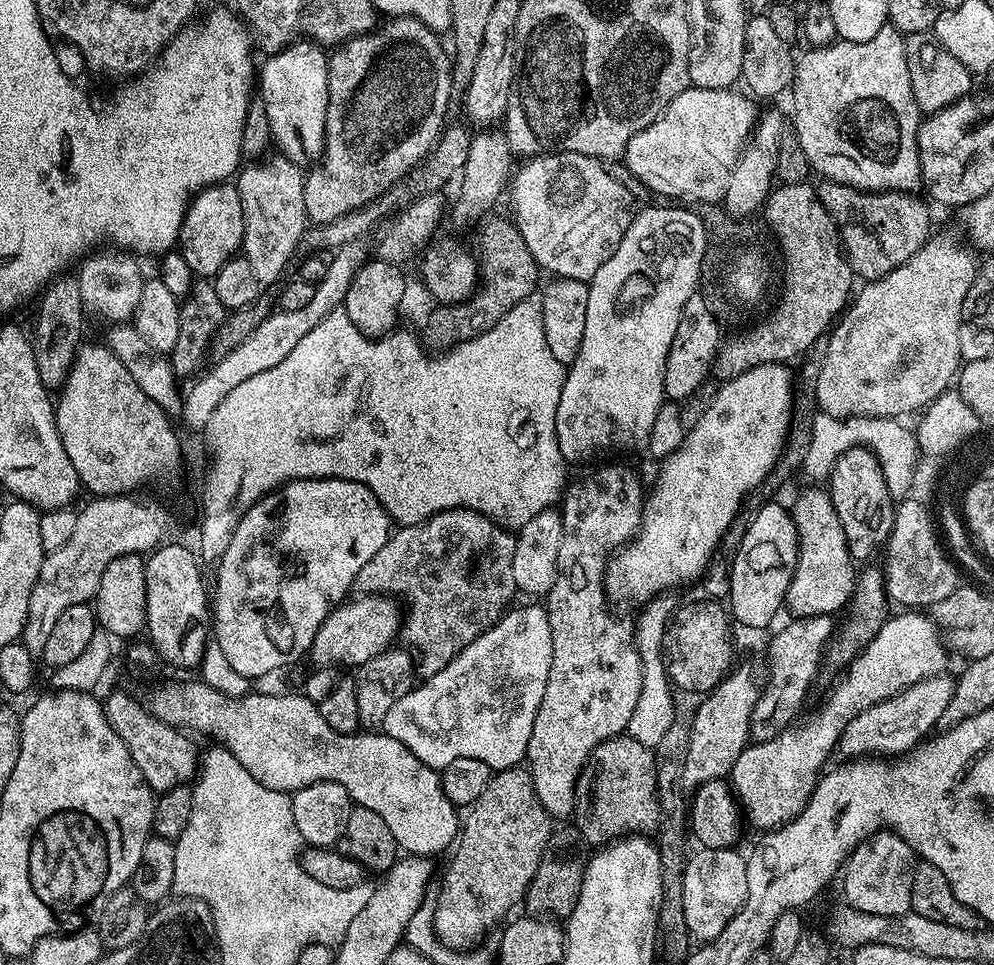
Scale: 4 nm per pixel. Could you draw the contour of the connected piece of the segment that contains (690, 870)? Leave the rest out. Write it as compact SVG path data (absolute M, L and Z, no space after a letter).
M701 847L687 857L682 882L682 905L688 925L716 924L723 926L730 922L736 909L741 908L750 888L749 861L744 861L736 853L735 847L731 848L705 848Z

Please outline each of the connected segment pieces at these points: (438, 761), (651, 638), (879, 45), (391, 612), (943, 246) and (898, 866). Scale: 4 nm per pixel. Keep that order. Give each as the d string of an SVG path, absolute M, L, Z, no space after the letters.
M528 602L525 608L509 607L508 611L500 617L500 620L492 628L486 629L474 642L470 642L450 663L443 665L437 672L431 673L424 685L413 687L406 696L401 696L394 706L390 706L390 714L382 721L383 731L390 738L398 738L402 746L406 746L419 760L430 767L442 770L450 762L458 758L478 758L478 762L486 762L493 770L503 770L517 767L528 755L528 743L530 742L530 730L534 726L534 714L538 714L538 706L542 702L542 694L546 694L546 678L550 674L550 662L552 661L552 635L550 634L550 622L548 621L547 607L540 608L536 602Z
M670 592L657 593L641 607L643 608L638 622L634 626L634 639L643 662L643 690L631 715L627 735L641 742L650 749L659 747L662 734L666 734L675 721L675 695L668 676L665 674L664 659L661 654L662 634L665 632L667 615L676 605L677 597Z
M885 26L870 38L870 42L837 39L825 48L809 47L804 50L808 52L801 56L799 53L790 85L790 120L798 134L798 142L802 142L802 150L806 150L808 166L813 173L821 172L819 175L823 179L837 180L864 192L912 194L921 187L916 132L922 113L914 102L914 90L910 86L908 48L904 40L905 33Z
M360 594L355 598L357 600L349 599L343 604L337 604L322 626L318 626L310 649L310 657L317 669L355 670L361 664L370 662L370 658L389 651L391 644L388 643L395 636L397 639L402 626L402 614L398 608L388 608L389 601L383 596Z
M940 232L929 235L928 240L915 252L909 260L902 262L894 270L890 270L877 280L865 283L860 293L855 293L854 299L847 305L846 311L839 317L838 323L831 329L827 337L828 349L824 352L824 360L819 361L819 372L816 378L816 402L821 413L829 416L890 416L893 418L907 417L907 412L923 409L931 404L943 392L949 391L962 361L958 350L958 330L962 323L962 302L970 282L974 282L978 267L978 256L975 256L952 232Z
M881 830L848 853L842 877L848 884L864 884L862 911L866 914L906 914L912 906L912 879L917 863L916 853L901 836L891 830Z

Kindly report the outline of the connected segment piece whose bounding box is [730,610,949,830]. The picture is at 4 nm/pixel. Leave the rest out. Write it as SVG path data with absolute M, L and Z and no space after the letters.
M920 610L900 613L901 616L889 615L878 634L874 634L851 664L839 673L840 681L829 690L820 708L814 709L808 717L797 719L782 734L766 742L749 743L742 754L738 754L730 773L730 787L747 823L749 820L756 828L775 830L796 819L816 789L816 771L827 762L846 726L850 726L858 714L945 671L949 653L935 620Z

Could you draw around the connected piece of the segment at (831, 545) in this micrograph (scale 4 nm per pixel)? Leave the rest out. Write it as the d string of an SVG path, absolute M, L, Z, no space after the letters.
M812 486L797 498L790 511L798 534L798 558L788 587L787 611L792 611L796 618L832 616L851 601L858 575L857 565L846 546L846 534L842 534L842 522L838 522L838 510L834 510L832 497L823 487Z

